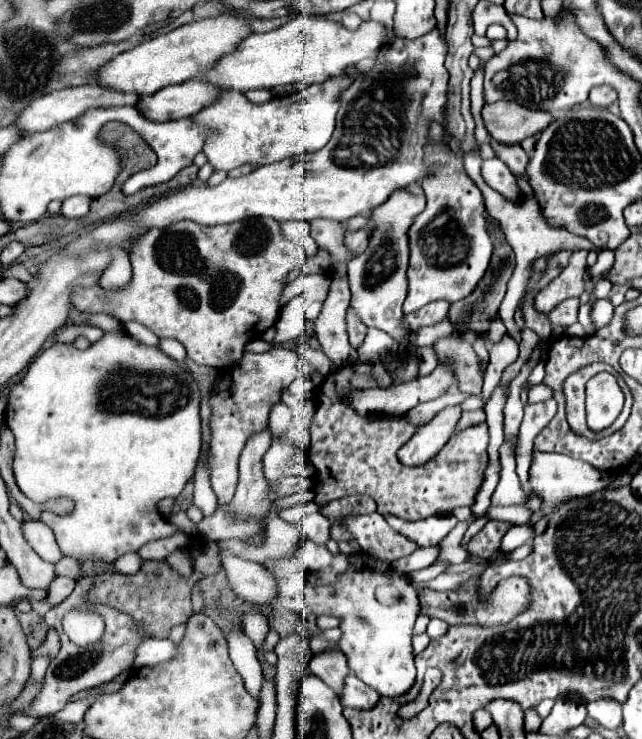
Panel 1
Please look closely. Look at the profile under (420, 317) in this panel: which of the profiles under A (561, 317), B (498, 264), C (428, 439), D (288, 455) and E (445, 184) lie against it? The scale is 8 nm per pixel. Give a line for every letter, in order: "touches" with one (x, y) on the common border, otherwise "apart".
A: apart
B: touches (448, 311)
C: apart
D: apart
E: touches (427, 304)

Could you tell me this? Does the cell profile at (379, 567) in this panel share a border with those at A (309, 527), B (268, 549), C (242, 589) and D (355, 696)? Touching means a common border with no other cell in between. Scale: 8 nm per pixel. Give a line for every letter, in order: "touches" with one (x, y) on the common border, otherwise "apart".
A: touches (312, 539)
B: touches (286, 555)
C: touches (272, 576)
D: touches (366, 683)

